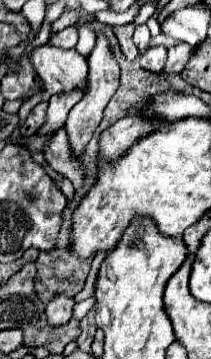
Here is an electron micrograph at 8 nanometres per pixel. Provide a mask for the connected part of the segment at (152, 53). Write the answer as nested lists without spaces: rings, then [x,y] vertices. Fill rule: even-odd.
[[[156,46],[156,48],[148,48],[142,56],[140,56],[140,66],[148,72],[162,72],[166,64],[166,48],[164,46]]]

